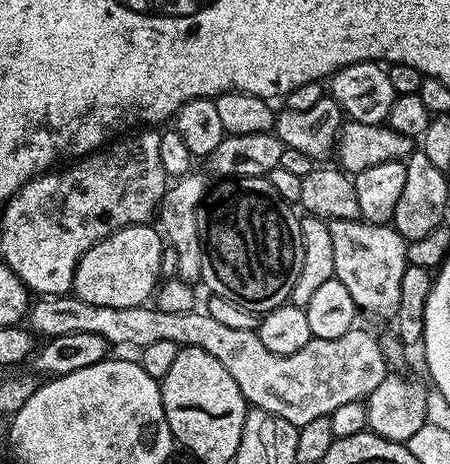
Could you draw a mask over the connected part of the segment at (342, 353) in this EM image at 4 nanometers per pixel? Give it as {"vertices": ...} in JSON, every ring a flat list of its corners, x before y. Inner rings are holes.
{"vertices":[[74,294,66,296,53,296,50,298,39,298,31,305,29,313,29,328,36,337,50,338,53,336,60,336,61,334,99,334,101,338,107,340,108,345,115,346,115,344,128,344,134,350,141,350,145,346,149,346,152,342,173,342,184,348,200,348,209,354,213,354,213,358,217,358,217,362,221,362,221,366,225,366,225,370,229,370,229,375,233,377,233,382,237,382,237,386,241,390,241,394,246,398,248,405,253,408,260,408,261,410,269,410,269,414,277,414,277,418,285,418,285,422,294,424,308,424,317,418,326,416,328,418,333,414,333,410,337,410,337,406,345,406,354,400,366,401,367,396,373,390,377,390,377,386,381,386,381,382,389,375,389,361,383,354,383,345,378,339,374,340,369,333,366,332,362,326,350,328,345,334,341,334,341,338,325,338,324,340,311,339,301,350,297,350,297,354,273,354,273,350,265,350,265,345,261,343,258,331,246,328,245,330,232,330,229,326,224,326,223,323,217,322,217,318,210,316,205,310,196,310,194,312,186,312,185,314,165,314,165,310,154,306,144,306,138,304,137,306,129,306,128,308,114,308,113,306,93,306,89,302,81,302]]}

